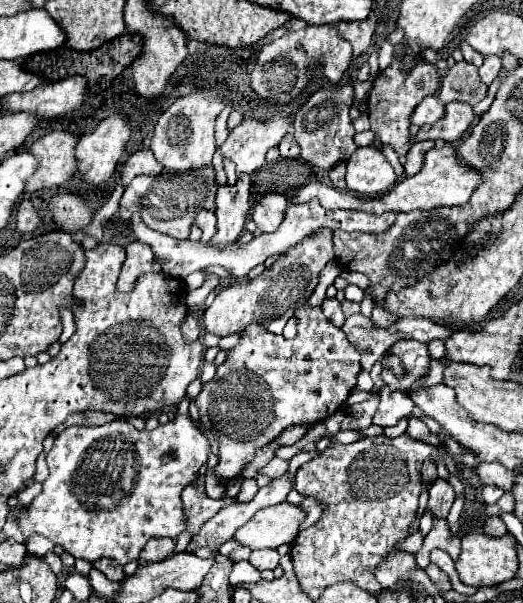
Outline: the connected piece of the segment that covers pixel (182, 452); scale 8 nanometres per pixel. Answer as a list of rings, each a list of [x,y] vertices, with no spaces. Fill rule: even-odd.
[[[185,397],[181,403],[179,403],[179,415],[175,417],[175,421],[163,425],[163,427],[157,427],[153,431],[137,431],[131,423],[123,421],[123,419],[115,419],[111,423],[105,423],[105,425],[71,425],[67,427],[53,443],[53,449],[47,453],[47,467],[49,467],[49,477],[43,481],[43,489],[41,493],[33,499],[33,503],[29,505],[27,509],[27,515],[19,515],[19,525],[25,533],[25,537],[29,537],[31,533],[39,533],[47,539],[51,539],[55,545],[61,545],[69,555],[73,555],[75,559],[85,559],[89,563],[95,563],[97,559],[103,559],[103,557],[111,557],[115,559],[117,563],[121,565],[127,565],[129,561],[137,561],[143,545],[149,541],[149,539],[159,539],[159,537],[169,537],[169,539],[177,539],[183,531],[185,531],[185,523],[187,523],[187,515],[183,513],[183,501],[181,501],[181,491],[191,485],[191,483],[197,483],[197,475],[201,471],[201,467],[207,463],[209,459],[209,441],[207,437],[197,431],[189,419],[189,397]]]

